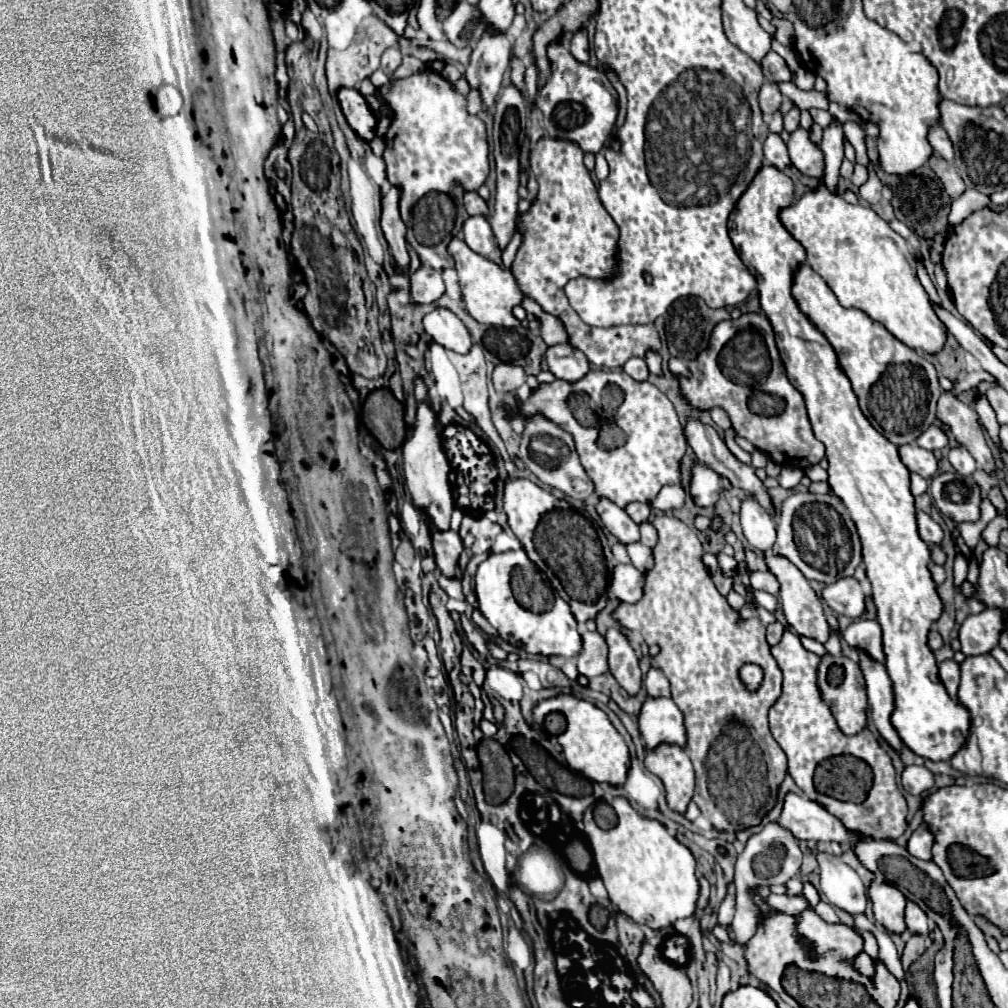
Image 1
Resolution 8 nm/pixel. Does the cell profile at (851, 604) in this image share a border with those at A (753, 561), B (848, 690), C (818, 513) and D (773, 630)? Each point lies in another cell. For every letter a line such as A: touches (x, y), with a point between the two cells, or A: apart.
A: apart
B: apart
C: touches (839, 579)
D: apart

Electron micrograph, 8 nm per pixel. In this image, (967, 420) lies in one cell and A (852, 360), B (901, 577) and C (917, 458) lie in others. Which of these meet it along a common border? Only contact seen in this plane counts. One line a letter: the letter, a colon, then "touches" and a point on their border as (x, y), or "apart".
A: touches (935, 408)
B: apart
C: apart

